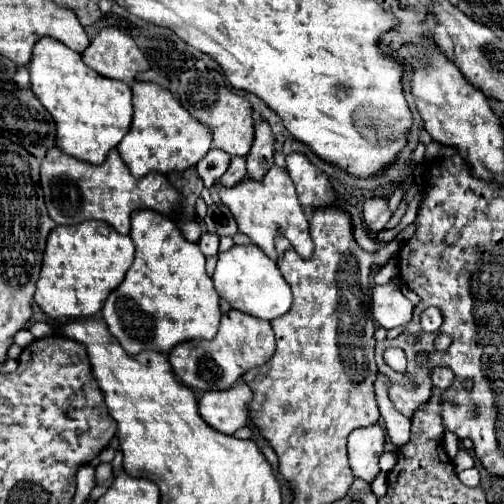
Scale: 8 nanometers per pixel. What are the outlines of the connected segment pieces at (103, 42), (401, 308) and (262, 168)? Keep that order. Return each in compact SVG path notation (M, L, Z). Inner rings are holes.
M103 28L83 52L83 62L97 74L129 86L133 86L139 72L149 70L149 62L135 40L117 28Z
M389 282L371 290L371 314L381 328L391 330L411 320L413 304L393 282Z
M265 120L255 124L255 142L247 154L247 178L261 180L273 166L273 134Z

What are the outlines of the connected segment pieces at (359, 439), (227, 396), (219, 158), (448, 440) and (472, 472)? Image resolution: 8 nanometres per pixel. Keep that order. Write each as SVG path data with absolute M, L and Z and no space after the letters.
M373 424L373 428L361 428L349 434L347 454L349 466L355 478L365 480L371 484L379 474L379 456L383 454L385 446L385 430L381 424Z
M237 382L225 392L205 392L199 398L199 416L217 432L233 434L249 424L247 404L253 392Z
M211 148L207 152L207 156L197 164L197 172L205 182L205 188L213 186L213 182L229 168L229 162L231 162L231 156L227 152L221 152L217 148Z
M445 432L445 438L443 438L443 446L445 446L445 452L451 456L451 460L455 458L457 450L459 450L459 438L453 434L453 432Z
M469 468L469 470L463 470L459 472L459 480L465 484L465 486L479 486L479 470L477 468Z

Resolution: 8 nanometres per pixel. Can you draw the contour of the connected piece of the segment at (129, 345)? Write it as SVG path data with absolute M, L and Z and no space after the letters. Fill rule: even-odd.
M137 210L131 216L131 240L135 242L135 260L127 270L125 280L113 290L101 310L101 318L107 330L119 340L127 354L139 354L143 350L153 350L169 354L177 344L191 340L213 340L219 328L221 310L219 294L213 288L209 274L205 272L205 256L197 244L183 240L175 222L153 210Z

